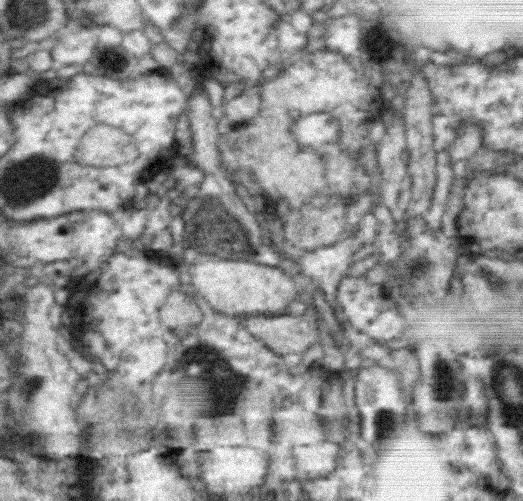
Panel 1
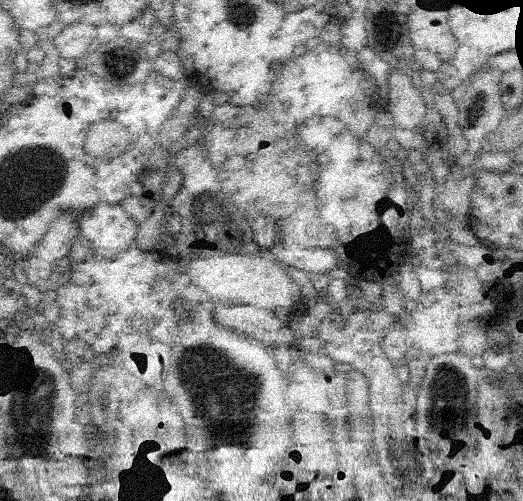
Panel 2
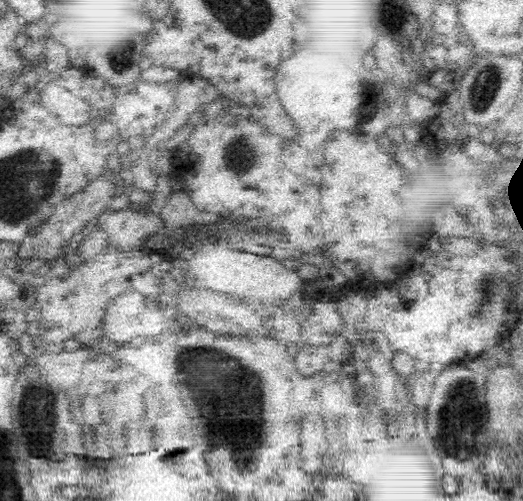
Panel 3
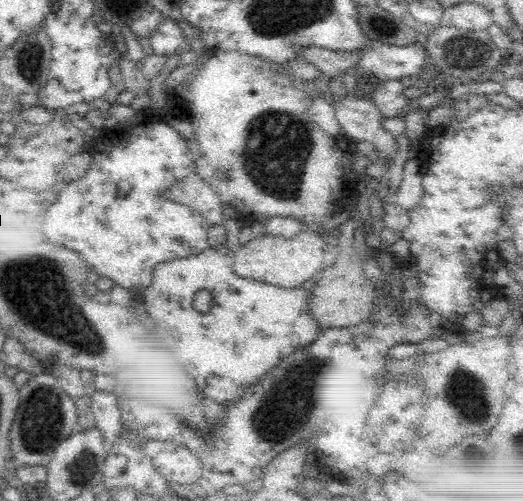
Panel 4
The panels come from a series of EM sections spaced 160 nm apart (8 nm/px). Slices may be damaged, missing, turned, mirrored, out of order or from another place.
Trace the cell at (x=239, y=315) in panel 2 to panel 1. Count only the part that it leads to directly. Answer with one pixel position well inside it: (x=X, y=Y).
(x=285, y=334)

